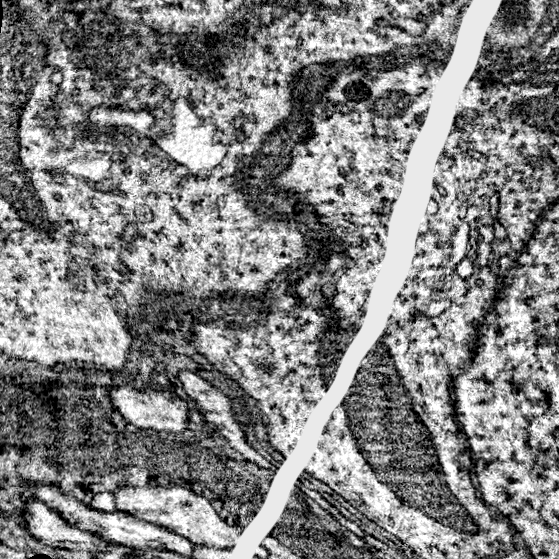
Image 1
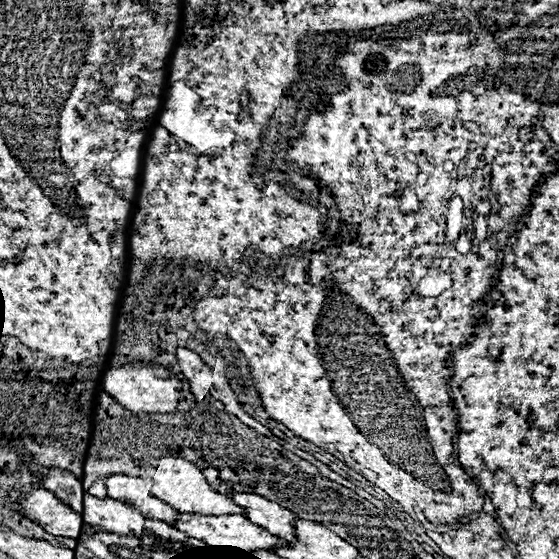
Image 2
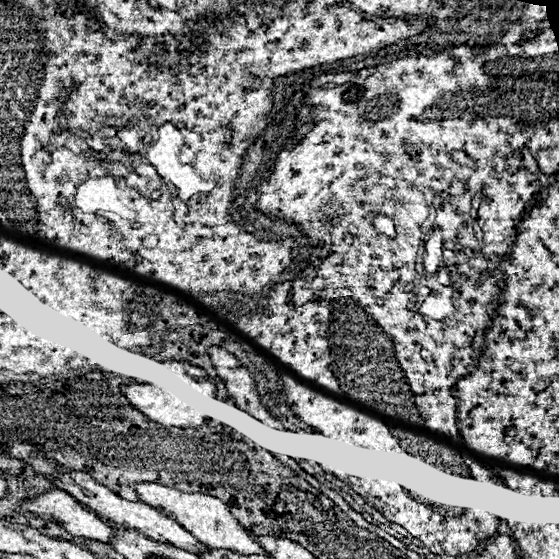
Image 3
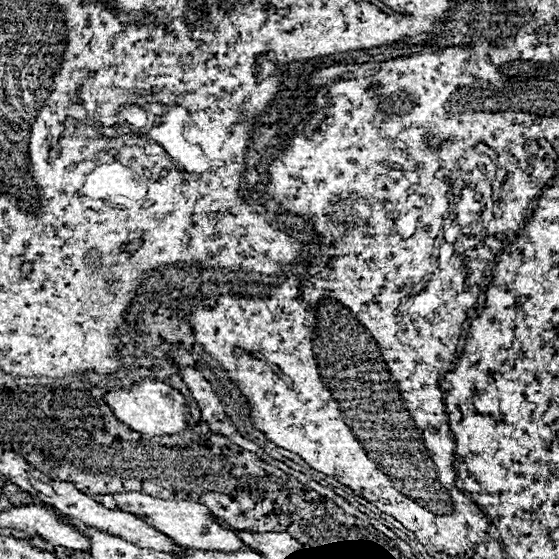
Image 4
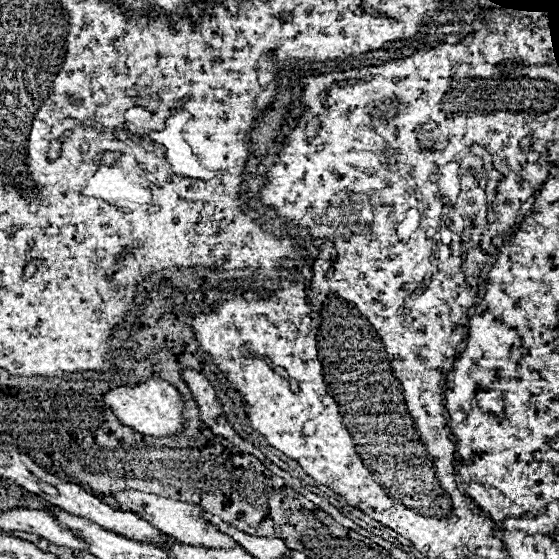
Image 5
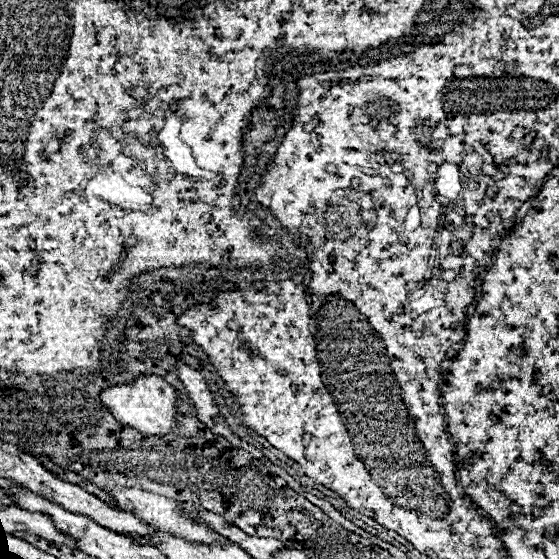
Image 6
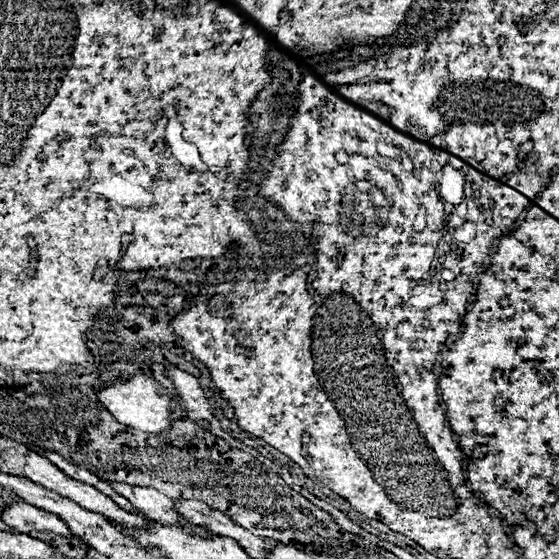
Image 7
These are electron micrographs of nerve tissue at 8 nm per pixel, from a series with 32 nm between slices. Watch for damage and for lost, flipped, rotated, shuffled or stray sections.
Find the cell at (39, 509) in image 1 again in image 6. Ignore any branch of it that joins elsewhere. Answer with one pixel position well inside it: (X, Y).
(15, 519)

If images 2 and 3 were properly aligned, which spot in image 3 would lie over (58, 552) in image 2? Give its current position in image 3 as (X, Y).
(81, 553)

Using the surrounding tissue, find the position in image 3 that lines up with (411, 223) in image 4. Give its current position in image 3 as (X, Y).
(392, 227)

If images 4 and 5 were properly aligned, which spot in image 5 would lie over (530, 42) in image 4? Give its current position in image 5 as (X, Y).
(523, 39)

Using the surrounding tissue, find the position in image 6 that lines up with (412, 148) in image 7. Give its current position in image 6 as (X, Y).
(404, 153)

